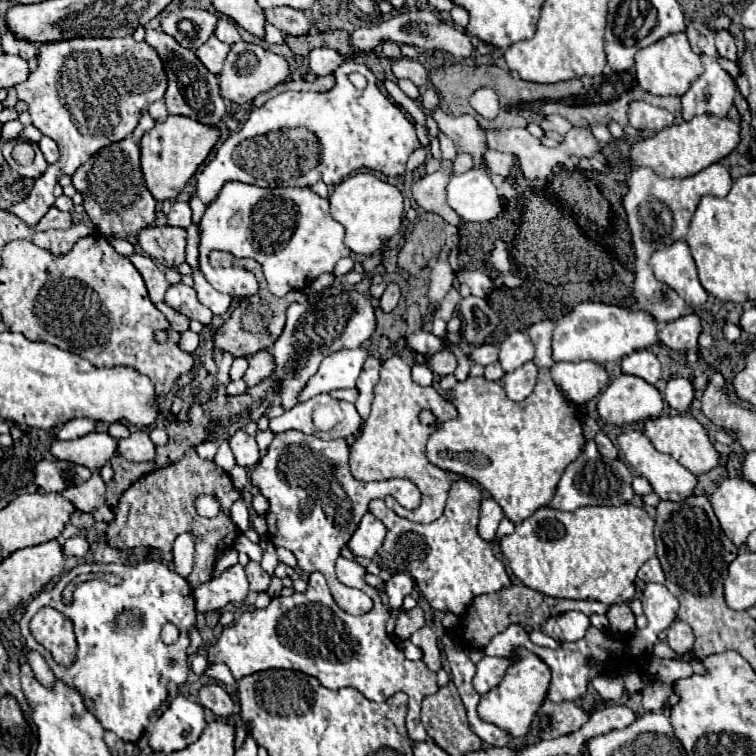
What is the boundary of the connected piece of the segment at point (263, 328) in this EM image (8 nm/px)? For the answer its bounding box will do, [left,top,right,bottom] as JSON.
[214,283,306,357]

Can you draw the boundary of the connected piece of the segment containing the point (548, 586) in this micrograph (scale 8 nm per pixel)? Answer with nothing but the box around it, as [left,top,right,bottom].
[500,505,654,605]

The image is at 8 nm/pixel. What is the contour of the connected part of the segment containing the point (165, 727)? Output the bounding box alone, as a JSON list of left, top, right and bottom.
[148,697,204,755]

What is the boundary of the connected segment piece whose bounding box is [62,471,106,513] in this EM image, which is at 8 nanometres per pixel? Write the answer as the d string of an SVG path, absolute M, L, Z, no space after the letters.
M94 471L92 477L88 481L84 481L82 485L74 485L74 487L62 491L62 495L68 501L72 501L76 509L80 509L84 513L104 505L104 493L106 493L106 487L104 487L104 481L98 471Z

